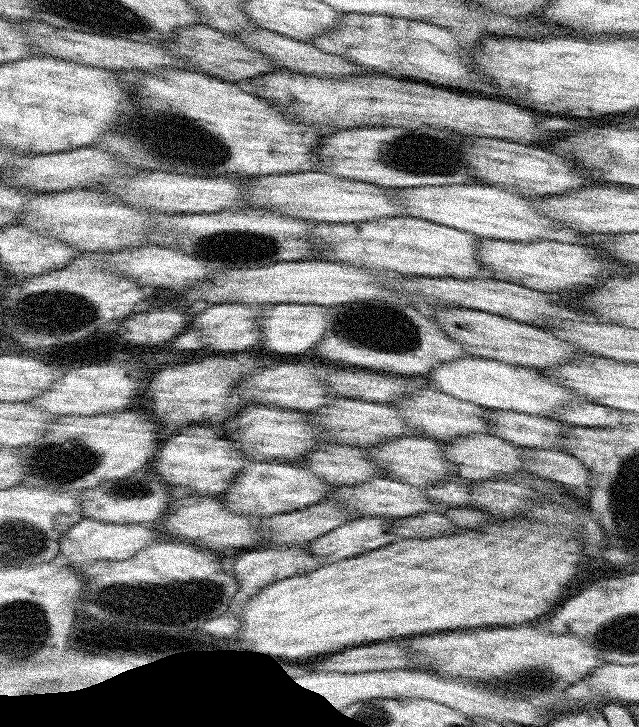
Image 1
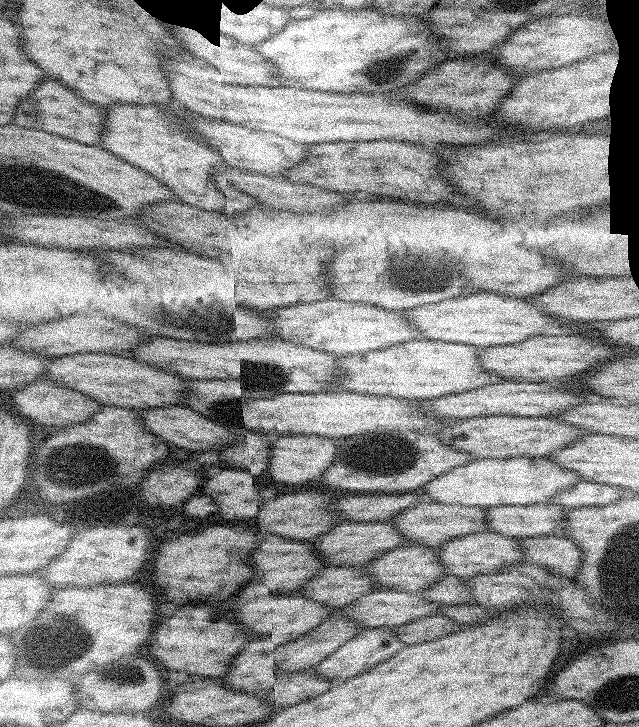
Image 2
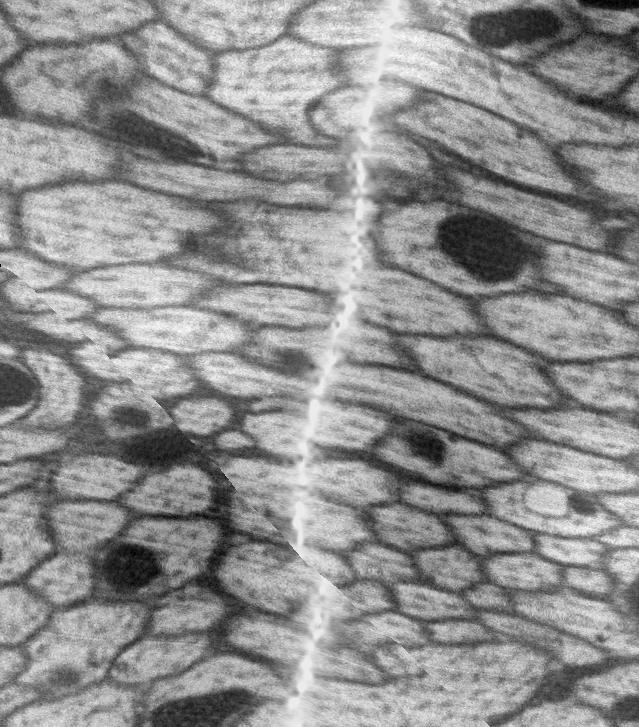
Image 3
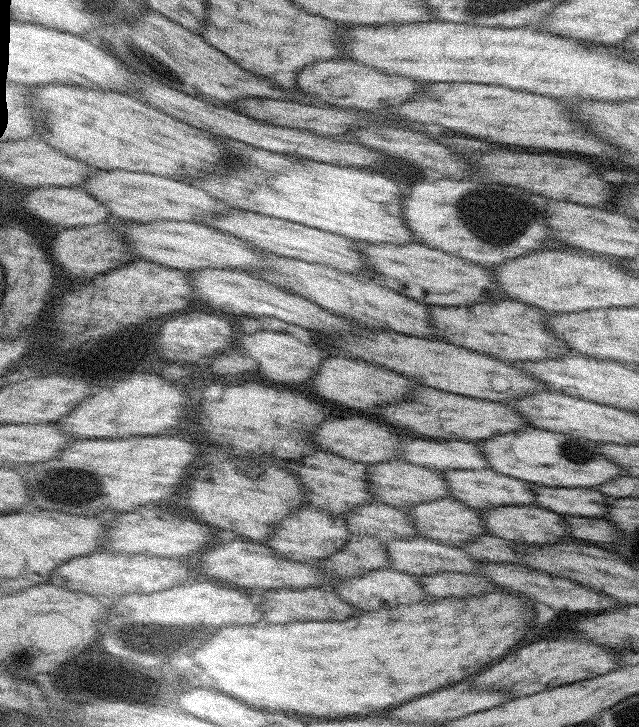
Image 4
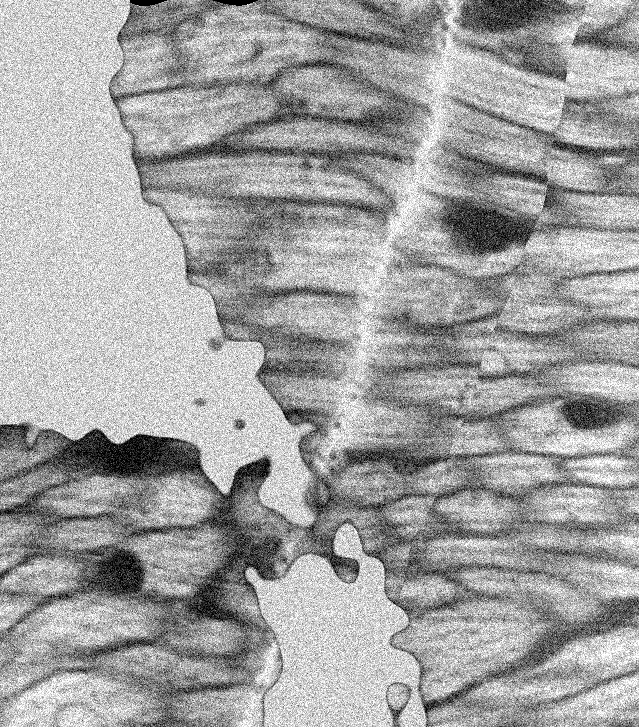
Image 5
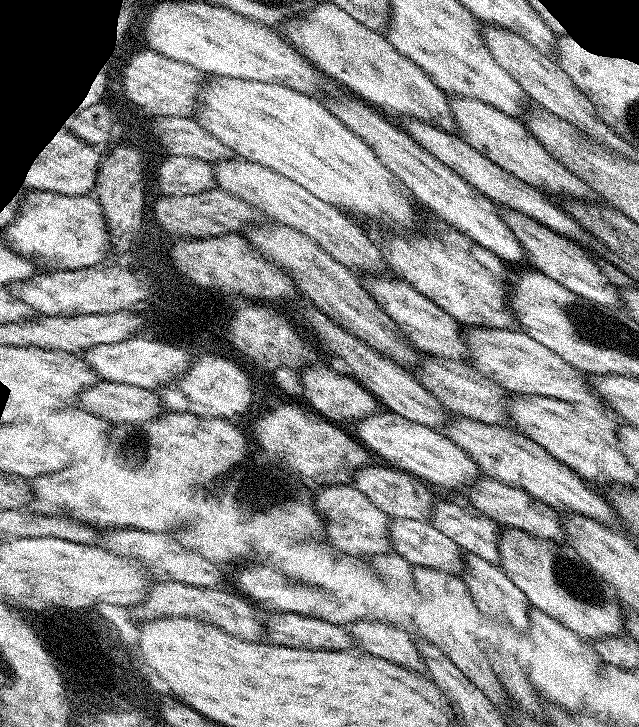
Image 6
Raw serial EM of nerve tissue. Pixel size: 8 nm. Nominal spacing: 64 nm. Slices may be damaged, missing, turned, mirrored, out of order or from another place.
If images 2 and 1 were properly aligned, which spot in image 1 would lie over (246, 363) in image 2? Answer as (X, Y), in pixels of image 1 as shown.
(240, 233)

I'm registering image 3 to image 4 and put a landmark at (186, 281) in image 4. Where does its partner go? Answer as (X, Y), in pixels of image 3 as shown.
(200, 365)

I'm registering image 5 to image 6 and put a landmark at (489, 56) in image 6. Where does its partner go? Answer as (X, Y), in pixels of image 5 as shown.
(300, 21)

